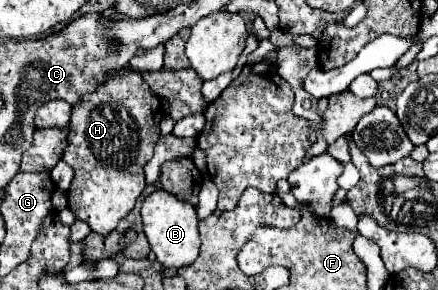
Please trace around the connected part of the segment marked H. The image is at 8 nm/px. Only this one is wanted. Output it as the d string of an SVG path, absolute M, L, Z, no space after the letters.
M121 71L103 83L97 91L83 95L83 99L71 109L71 125L73 133L69 133L69 145L63 153L63 161L71 165L75 171L73 183L67 191L69 209L77 219L85 221L91 231L99 235L109 235L117 223L131 213L137 197L145 189L143 167L153 157L153 147L159 139L159 119L161 119L161 101L159 97L145 85L137 71Z

